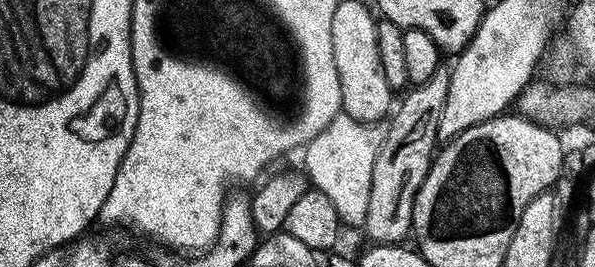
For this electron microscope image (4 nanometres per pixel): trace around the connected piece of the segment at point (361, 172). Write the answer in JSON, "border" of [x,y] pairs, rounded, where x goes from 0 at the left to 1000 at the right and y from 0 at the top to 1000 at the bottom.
{"border":[[[566,427],[556,461],[514,547],[509,640],[518,682],[560,757],[571,831],[605,854],[617,809],[627,614],[645,536],[649,479],[642,464],[603,461],[580,427]]]}

